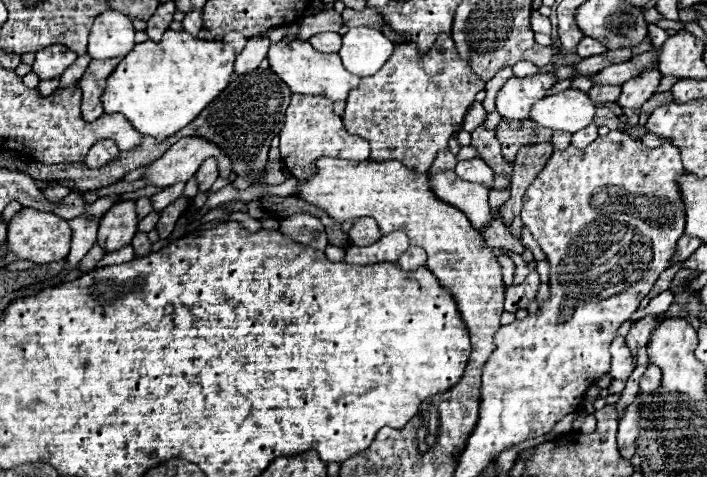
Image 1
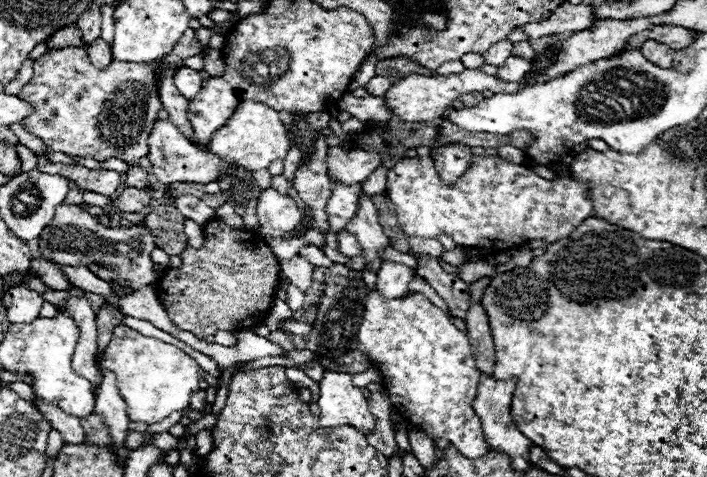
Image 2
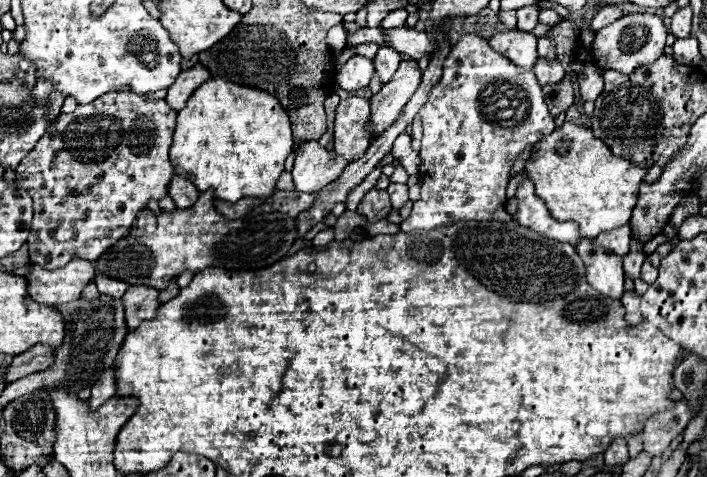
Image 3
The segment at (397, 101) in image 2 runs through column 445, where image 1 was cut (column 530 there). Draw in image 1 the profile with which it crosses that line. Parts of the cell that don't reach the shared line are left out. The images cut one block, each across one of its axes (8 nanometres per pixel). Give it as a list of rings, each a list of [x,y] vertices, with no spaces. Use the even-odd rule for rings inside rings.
[[[534,74],[526,78],[510,78],[496,98],[496,110],[504,118],[512,120],[526,120],[530,116],[530,108],[534,102],[546,96],[546,92],[556,84],[556,76],[548,74]]]

